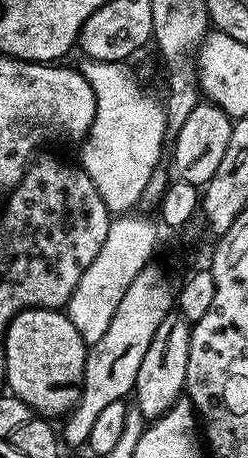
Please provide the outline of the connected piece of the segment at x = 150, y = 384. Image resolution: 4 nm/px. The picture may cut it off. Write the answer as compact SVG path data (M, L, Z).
M179 311L169 312L166 318L162 318L162 326L154 333L154 338L150 338L150 346L146 349L146 354L142 358L142 366L138 366L138 378L134 389L134 404L140 409L145 421L151 422L158 417L164 416L174 402L178 402L184 395L184 383L186 382L186 362L190 362L190 338L192 337L192 324L181 316Z

